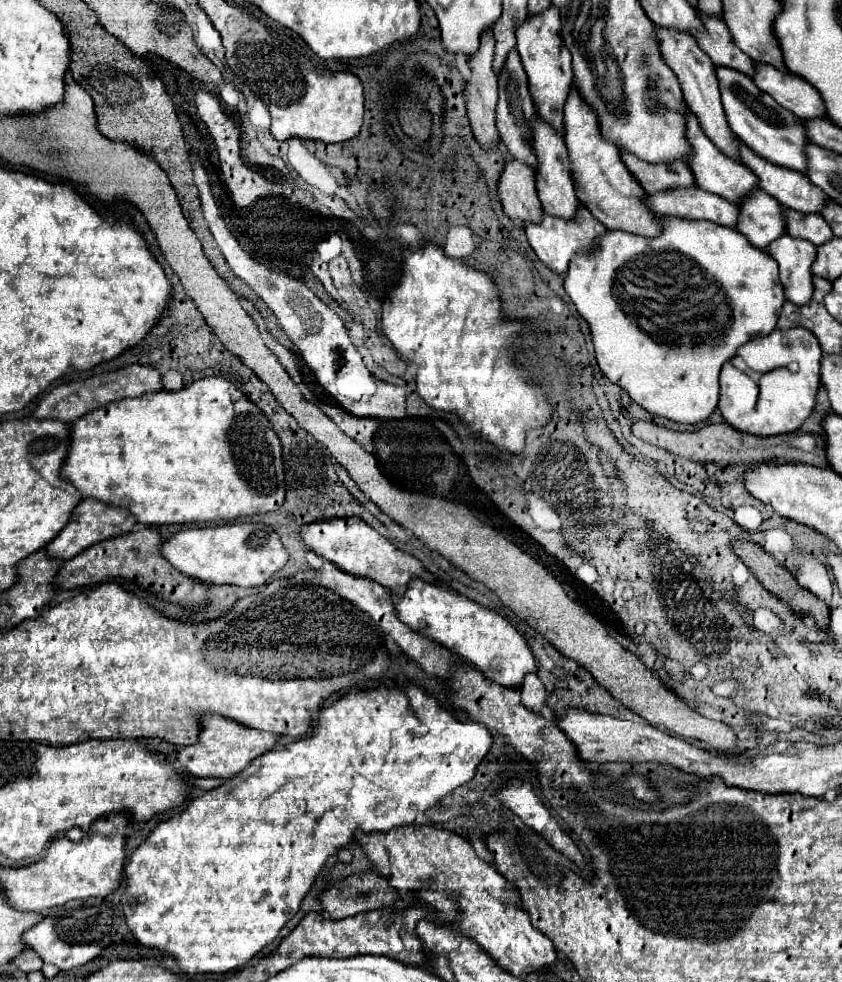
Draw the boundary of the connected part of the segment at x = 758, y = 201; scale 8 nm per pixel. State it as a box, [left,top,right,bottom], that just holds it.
[735,191,785,249]

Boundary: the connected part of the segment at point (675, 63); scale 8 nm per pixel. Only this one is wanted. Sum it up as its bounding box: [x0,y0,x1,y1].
[655,25,739,161]

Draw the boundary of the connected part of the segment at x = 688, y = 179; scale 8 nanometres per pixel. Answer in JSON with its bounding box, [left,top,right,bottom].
[621,151,695,193]

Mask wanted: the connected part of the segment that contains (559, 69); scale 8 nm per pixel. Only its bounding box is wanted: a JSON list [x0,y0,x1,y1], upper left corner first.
[517,5,573,133]

